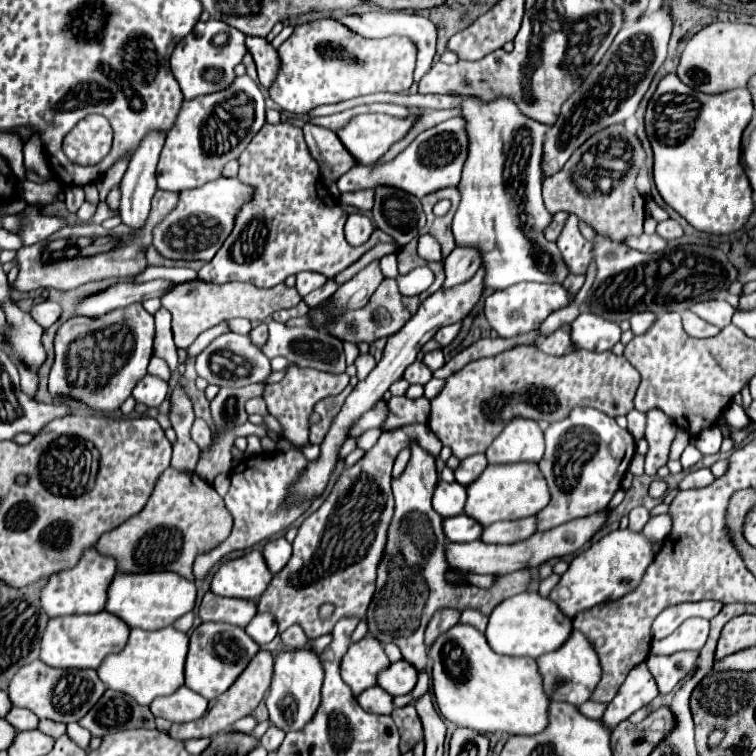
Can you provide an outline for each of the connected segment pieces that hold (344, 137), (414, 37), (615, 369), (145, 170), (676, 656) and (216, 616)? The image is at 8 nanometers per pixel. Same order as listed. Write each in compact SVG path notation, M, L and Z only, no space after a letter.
M359 115L339 129L337 135L357 163L371 165L385 155L393 143L401 141L415 121L415 115L403 119L391 115Z
M373 9L369 13L363 15L335 15L337 21L341 21L343 25L347 25L349 29L353 29L355 33L363 35L363 37L409 37L411 41L415 41L417 47L417 67L415 67L415 81L419 81L419 77L423 73L427 73L433 65L433 57L435 57L435 43L437 43L437 27L423 15L415 15L415 13L405 13L405 11L381 11L381 9Z
M523 345L523 347L503 351L495 357L471 361L461 371L453 373L445 381L443 391L435 399L431 399L427 425L439 437L439 441L445 447L449 447L457 459L463 461L475 453L485 453L487 447L495 441L495 437L503 431L503 427L515 417L533 419L533 421L545 419L549 423L555 423L565 419L575 407L593 407L607 413L609 417L627 415L633 409L633 397L639 381L641 377L631 367L631 363L625 357L613 355L611 351L597 353L597 351L579 349L563 357L553 357L553 355L545 355L535 347Z
M149 133L143 143L139 145L139 149L135 151L133 159L129 161L129 169L125 171L121 183L119 183L119 191L121 191L121 207L119 207L119 215L121 221L133 229L141 229L145 225L145 219L149 215L151 209L151 197L157 191L157 181L155 181L155 165L159 159L159 153L163 149L165 143L165 135L163 133Z
M677 651L673 655L649 655L645 661L649 671L653 673L659 695L671 693L685 677L691 675L695 669L699 651Z
M211 591L205 593L199 605L199 619L201 621L221 621L231 623L237 627L245 627L257 613L257 603L247 599L219 597Z

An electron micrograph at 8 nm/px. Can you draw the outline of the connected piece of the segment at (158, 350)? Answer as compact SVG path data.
M159 309L155 313L155 349L153 353L167 361L171 373L179 365L178 349L173 343L173 333L171 333L171 313L167 309Z

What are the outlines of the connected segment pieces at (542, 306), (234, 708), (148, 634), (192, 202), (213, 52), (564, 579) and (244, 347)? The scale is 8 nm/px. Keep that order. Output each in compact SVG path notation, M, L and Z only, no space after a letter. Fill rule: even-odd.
M519 283L519 285L511 285L507 289L501 289L501 291L493 291L485 299L485 317L487 317L489 325L499 333L499 337L509 339L509 337L517 337L517 335L537 329L551 311L567 307L573 301L575 301L575 295L569 295L561 283L555 283L555 285Z
M261 649L251 659L251 665L247 665L247 669L235 681L235 685L231 685L231 689L227 689L227 693L223 693L223 697L217 697L215 701L209 701L209 709L201 717L201 721L197 719L197 721L191 721L191 723L173 723L171 729L169 729L169 735L173 739L179 739L179 741L187 741L187 739L193 739L193 737L215 737L215 735L219 735L219 731L227 731L237 719L251 715L253 709L259 705L259 701L265 697L265 691L271 685L273 665L275 665L275 655L267 649Z
M163 627L159 631L131 629L129 643L117 655L109 655L97 669L99 679L113 691L131 695L139 705L149 705L155 697L175 693L183 681L183 665L187 655L189 637L173 627Z
M219 177L215 181L209 181L207 185L203 185L199 189L183 191L179 195L179 203L177 203L175 211L171 211L153 231L155 249L167 259L185 259L185 261L203 259L203 261L211 261L215 257L215 253L219 251L219 247L223 245L223 241L229 237L229 233L235 225L235 213L251 199L251 195L255 195L255 189L251 185L243 185L239 179L227 179L227 177Z
M209 19L207 23L199 21L195 25L195 29L175 47L173 55L171 55L171 71L185 95L185 99L195 99L207 93L217 93L227 89L227 85L231 85L231 81L235 81L235 67L243 61L247 53L245 47L245 35L233 27L229 27L227 23L219 23L215 19ZM217 35L225 35L227 39L223 43L215 43Z
M617 529L601 537L597 543L593 543L589 549L585 549L571 561L569 569L561 575L561 581L553 587L549 599L555 601L567 617L575 617L583 609L591 609L607 601L617 601L627 593L635 591L651 561L651 543L647 543L643 533Z
M225 333L217 337L211 345L207 345L197 355L195 369L199 377L217 387L245 387L251 383L263 383L271 375L271 363L259 351L259 347L255 347L247 335L237 335L237 333Z

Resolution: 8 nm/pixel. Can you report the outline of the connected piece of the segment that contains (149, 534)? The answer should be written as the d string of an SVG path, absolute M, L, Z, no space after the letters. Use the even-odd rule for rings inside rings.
M167 469L151 493L151 499L143 511L117 529L105 533L97 541L97 551L113 557L117 561L117 571L121 573L141 573L143 571L175 571L185 579L195 581L193 561L197 555L215 549L231 533L231 515L225 509L223 499L217 491L205 483L197 473L183 473L177 469Z

